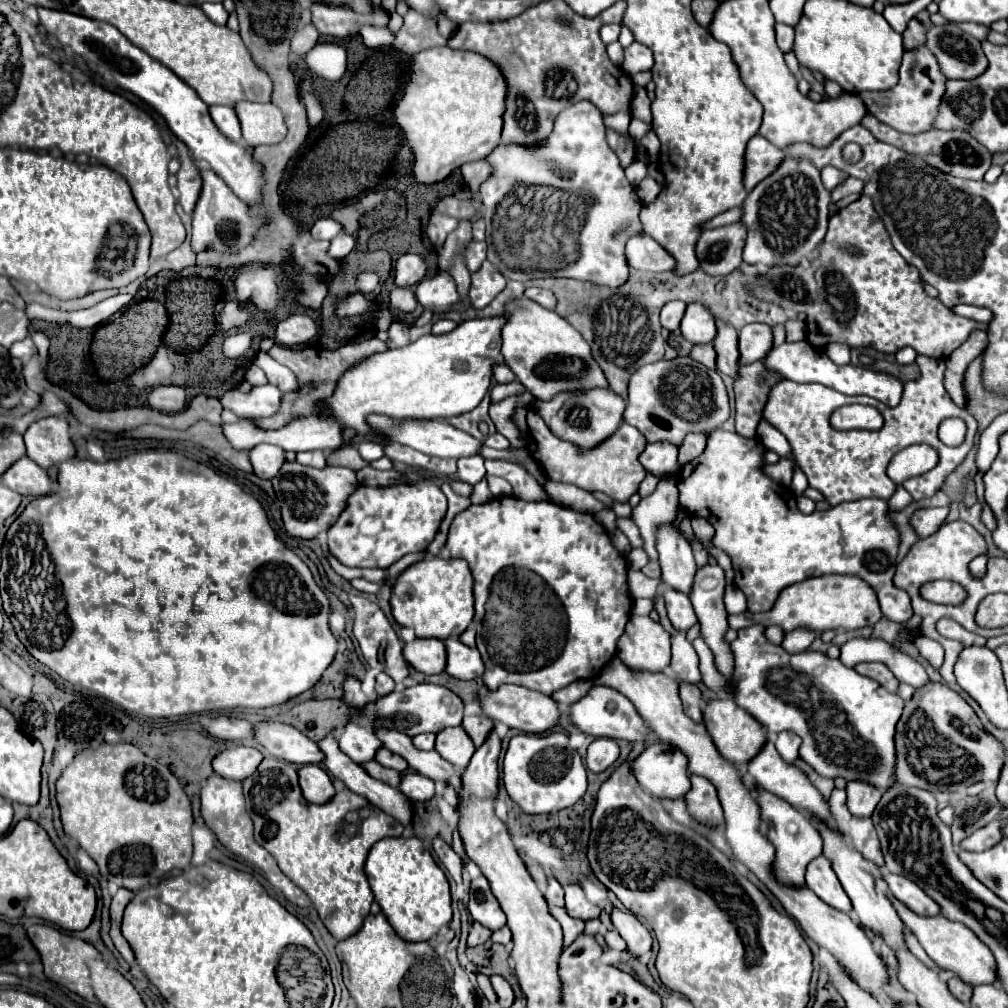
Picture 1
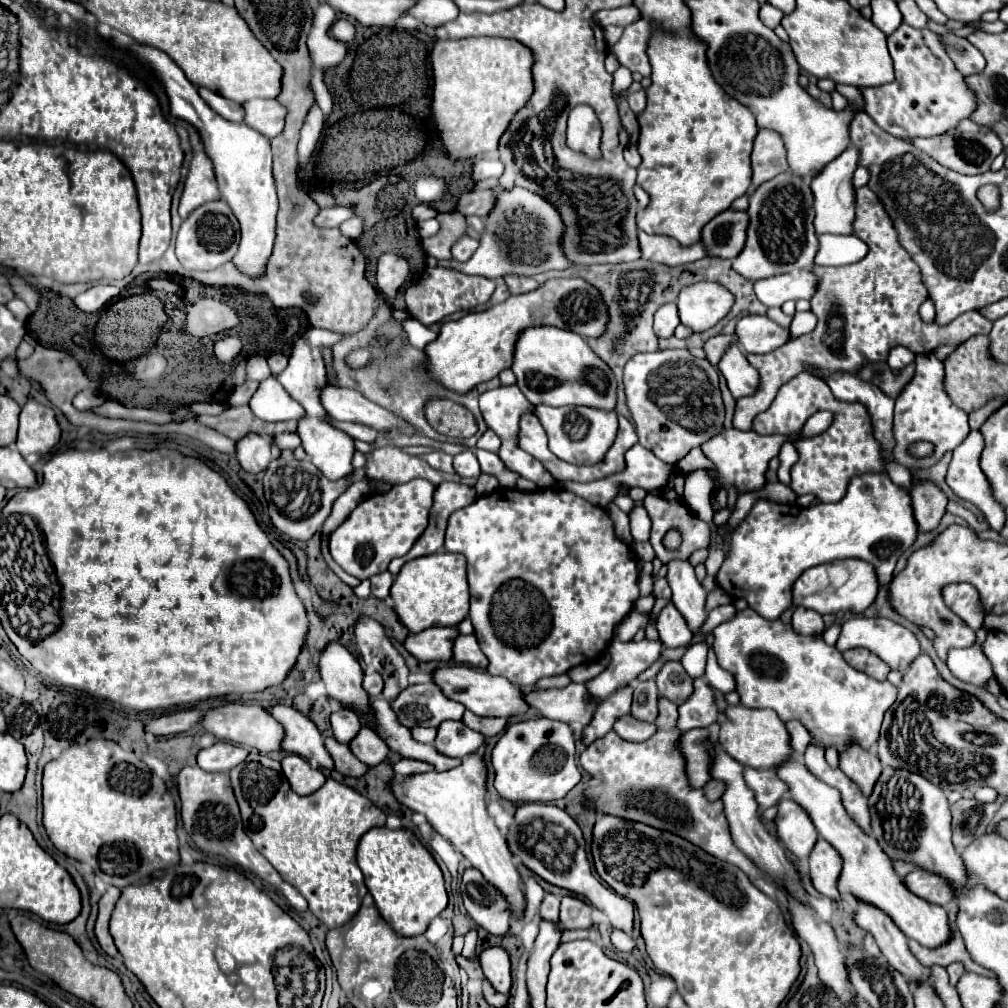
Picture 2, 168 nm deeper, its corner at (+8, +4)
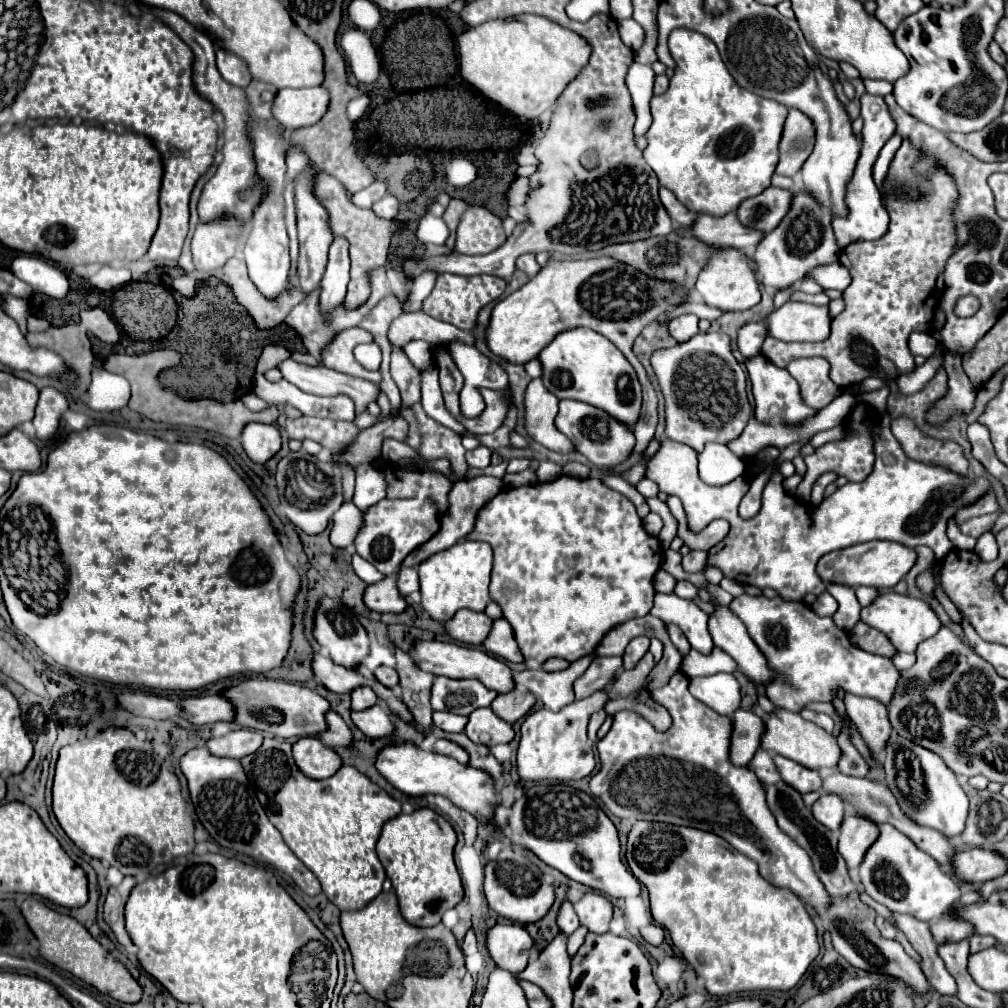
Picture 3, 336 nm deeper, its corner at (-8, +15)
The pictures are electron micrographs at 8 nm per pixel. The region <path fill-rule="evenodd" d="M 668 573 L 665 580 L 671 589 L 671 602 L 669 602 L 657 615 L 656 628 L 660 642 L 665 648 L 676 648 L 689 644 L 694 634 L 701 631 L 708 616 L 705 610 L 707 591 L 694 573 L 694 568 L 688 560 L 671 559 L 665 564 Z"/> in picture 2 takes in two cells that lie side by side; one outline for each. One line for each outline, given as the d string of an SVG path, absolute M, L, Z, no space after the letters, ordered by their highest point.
M671 559L665 565L668 569L665 580L671 589L671 603L683 615L689 630L698 634L708 616L705 610L707 591L688 560Z
M669 602L657 615L657 632L660 642L665 648L676 648L689 644L694 632L689 630L683 615L677 611L674 603Z

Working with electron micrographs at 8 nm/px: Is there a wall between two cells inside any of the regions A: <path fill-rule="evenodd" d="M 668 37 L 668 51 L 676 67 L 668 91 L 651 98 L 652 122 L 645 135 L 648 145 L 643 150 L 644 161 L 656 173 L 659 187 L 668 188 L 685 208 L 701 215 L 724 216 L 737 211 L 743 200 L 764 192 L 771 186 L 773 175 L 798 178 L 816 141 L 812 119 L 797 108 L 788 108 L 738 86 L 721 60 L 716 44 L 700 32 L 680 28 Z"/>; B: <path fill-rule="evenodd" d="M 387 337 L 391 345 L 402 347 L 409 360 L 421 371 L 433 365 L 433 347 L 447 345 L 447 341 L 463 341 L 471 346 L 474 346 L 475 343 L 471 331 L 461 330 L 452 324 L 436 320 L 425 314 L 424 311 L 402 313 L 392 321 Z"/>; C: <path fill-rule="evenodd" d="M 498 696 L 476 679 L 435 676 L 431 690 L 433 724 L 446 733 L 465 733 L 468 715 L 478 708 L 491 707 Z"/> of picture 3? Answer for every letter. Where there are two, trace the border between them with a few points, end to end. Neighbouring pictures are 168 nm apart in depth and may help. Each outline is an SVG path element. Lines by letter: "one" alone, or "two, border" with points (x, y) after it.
A: two, border (789, 108), (779, 140), (775, 174)
B: two, border (402, 347), (413, 339), (422, 339), (432, 347)
C: two, border (433, 711), (452, 711), (466, 717)

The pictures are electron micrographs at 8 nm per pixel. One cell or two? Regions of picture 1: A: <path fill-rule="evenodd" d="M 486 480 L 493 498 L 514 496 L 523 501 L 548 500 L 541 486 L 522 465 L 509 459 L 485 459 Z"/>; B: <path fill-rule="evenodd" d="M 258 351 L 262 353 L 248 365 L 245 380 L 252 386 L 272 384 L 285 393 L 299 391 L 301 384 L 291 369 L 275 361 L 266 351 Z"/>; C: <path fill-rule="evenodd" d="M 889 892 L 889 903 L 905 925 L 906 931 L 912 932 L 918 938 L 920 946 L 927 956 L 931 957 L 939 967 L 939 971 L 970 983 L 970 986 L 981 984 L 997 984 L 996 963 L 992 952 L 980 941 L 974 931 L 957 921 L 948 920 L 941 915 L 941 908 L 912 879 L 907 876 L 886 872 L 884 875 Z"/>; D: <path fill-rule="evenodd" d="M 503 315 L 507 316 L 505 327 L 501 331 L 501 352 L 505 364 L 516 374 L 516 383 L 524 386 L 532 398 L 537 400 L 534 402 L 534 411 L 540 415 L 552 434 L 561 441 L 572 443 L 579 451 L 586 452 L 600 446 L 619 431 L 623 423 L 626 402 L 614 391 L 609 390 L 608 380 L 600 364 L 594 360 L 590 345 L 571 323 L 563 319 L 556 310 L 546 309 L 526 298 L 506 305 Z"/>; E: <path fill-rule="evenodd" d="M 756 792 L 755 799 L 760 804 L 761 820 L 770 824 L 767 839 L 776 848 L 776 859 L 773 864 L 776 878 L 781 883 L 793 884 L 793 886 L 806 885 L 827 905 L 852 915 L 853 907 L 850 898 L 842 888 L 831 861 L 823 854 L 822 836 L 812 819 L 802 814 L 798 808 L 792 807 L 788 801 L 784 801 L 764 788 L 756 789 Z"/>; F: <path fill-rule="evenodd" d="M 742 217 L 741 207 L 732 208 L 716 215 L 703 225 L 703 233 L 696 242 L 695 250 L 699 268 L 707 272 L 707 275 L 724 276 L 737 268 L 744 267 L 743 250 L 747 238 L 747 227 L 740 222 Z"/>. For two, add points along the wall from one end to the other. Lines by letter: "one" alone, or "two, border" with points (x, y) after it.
A: two, border (487, 475), (501, 476), (511, 486), (513, 495)
B: two, border (251, 364), (256, 365), (265, 374), (265, 379), (268, 383)
C: two, border (889, 892), (918, 914), (940, 914)
D: two, border (608, 390), (596, 387), (565, 391), (547, 401), (537, 400)
E: two, border (822, 854), (818, 854), (806, 866), (804, 874), (805, 884)
F: two, border (739, 221), (721, 225), (703, 230)

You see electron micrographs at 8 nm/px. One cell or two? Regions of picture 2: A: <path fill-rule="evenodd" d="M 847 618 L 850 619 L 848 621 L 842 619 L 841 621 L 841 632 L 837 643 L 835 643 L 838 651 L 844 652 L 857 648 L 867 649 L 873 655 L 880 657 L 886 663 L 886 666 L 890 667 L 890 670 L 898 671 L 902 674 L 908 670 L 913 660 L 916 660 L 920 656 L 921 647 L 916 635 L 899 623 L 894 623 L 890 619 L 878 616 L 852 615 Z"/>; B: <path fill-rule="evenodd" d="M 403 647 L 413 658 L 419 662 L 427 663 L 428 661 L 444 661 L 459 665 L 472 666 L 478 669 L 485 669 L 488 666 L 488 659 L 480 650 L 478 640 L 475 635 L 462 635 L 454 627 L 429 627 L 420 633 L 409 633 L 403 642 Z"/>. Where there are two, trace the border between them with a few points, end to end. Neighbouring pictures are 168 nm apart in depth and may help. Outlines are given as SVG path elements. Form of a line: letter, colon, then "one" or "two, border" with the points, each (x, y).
A: one
B: two, border (459, 634), (452, 643), (452, 660)

